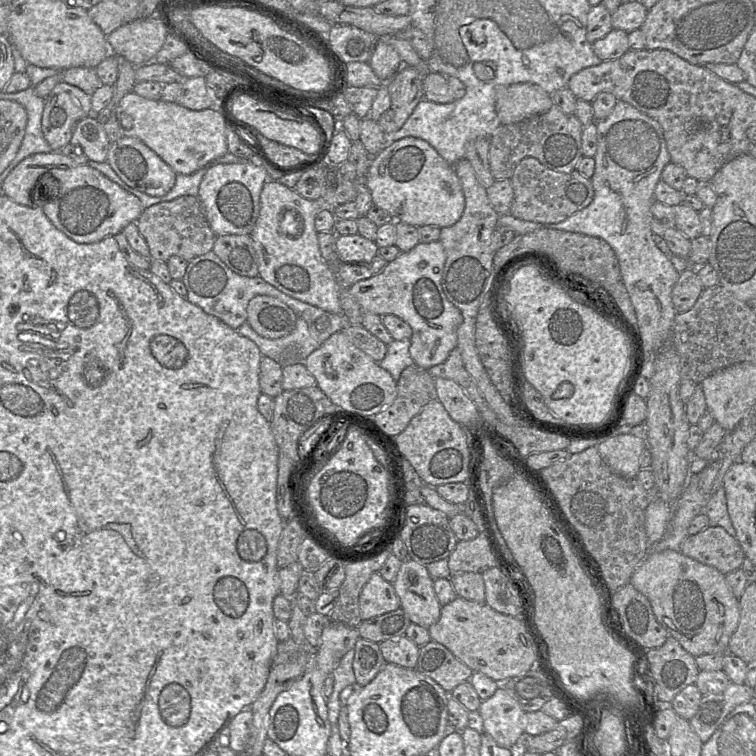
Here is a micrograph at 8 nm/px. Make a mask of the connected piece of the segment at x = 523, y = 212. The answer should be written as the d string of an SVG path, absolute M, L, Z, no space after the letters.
M526 157L518 163L510 180L514 200L509 214L525 221L544 224L562 222L587 207L594 197L591 179L577 170L566 173L554 171L532 157Z

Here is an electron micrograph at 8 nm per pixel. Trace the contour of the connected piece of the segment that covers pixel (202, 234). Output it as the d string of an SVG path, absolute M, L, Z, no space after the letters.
M183 195L172 201L165 201L145 208L136 221L139 233L147 242L150 249L150 257L153 260L166 262L171 256L180 256L187 261L204 255L213 249L216 235L211 230L202 204L198 196Z

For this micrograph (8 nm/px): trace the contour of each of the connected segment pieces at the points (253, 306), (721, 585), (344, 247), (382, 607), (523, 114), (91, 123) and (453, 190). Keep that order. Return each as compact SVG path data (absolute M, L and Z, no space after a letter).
M257 295L247 305L246 322L260 336L278 339L293 331L296 315L279 299L269 295Z
M667 549L647 555L637 566L629 583L649 600L657 621L668 636L676 639L689 654L698 657L703 654L725 654L729 640L738 626L739 599L732 593L725 576L714 567L691 559L680 551Z
M358 233L337 236L335 246L339 260L345 263L370 264L378 251L375 241L368 240Z
M374 572L363 586L359 596L361 620L368 620L401 608L401 602L392 583Z
M532 83L496 87L496 113L501 125L518 123L544 113L553 104L551 95Z
M89 115L77 124L70 143L80 146L91 161L107 161L111 143L96 115Z
M405 137L372 157L364 185L369 189L373 204L388 212L394 222L402 222L414 227L436 226L440 229L450 227L459 221L465 208L465 198L454 165L447 163L426 141Z

